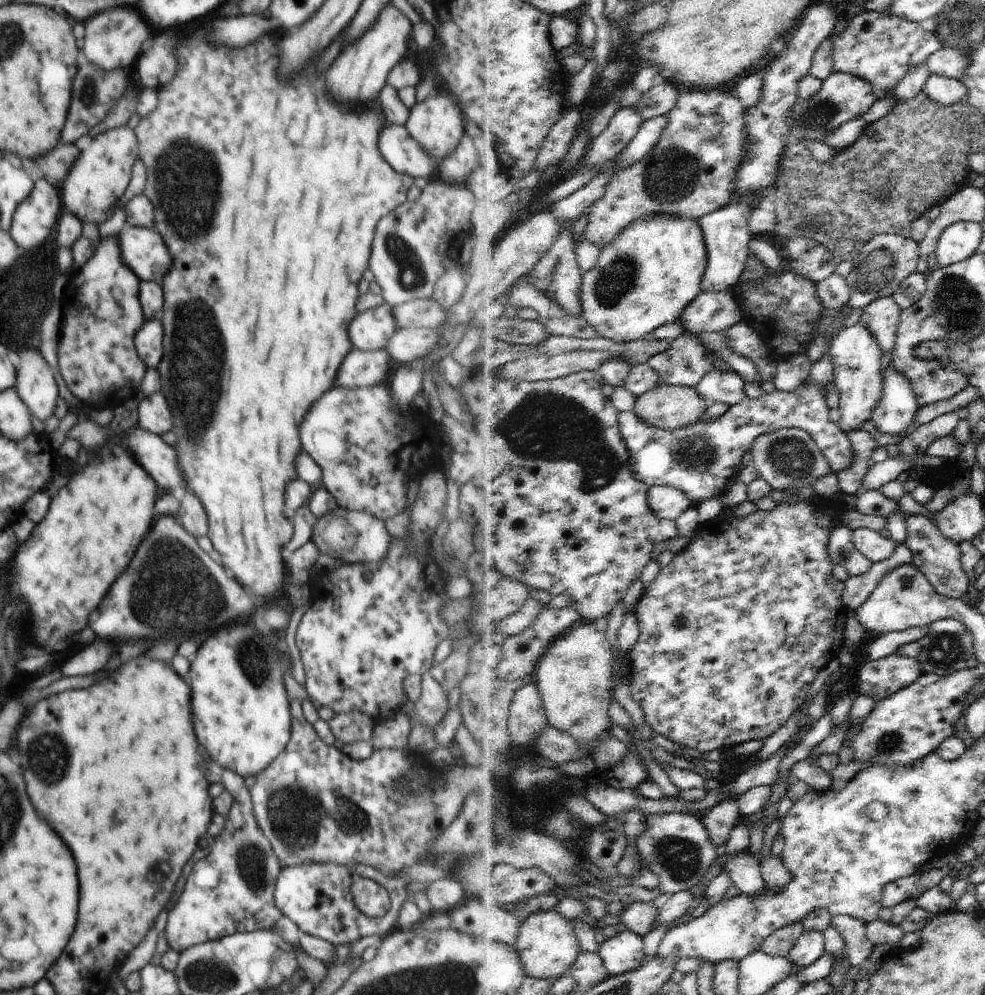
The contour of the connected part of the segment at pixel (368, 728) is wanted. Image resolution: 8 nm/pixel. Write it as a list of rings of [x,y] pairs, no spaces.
[[[362,712],[337,714],[329,720],[332,734],[344,744],[360,741],[371,742],[375,725],[374,719]]]

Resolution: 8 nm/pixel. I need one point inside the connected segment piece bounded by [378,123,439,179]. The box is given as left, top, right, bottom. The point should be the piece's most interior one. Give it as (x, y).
(400, 150)

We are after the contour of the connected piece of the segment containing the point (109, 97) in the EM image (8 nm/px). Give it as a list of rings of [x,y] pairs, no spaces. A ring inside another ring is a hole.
[[[82,50],[78,54],[77,60],[78,74],[76,74],[74,86],[72,86],[72,100],[70,100],[68,118],[62,128],[62,142],[72,144],[79,144],[87,138],[90,128],[99,125],[106,118],[106,113],[112,110],[114,104],[122,98],[122,94],[128,90],[132,82],[128,78],[127,72],[122,68],[106,72],[106,70],[94,66],[88,58],[84,58]]]

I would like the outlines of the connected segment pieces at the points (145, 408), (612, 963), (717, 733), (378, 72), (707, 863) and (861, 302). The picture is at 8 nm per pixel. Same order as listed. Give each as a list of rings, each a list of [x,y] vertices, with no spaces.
[[[156,393],[145,396],[138,406],[138,425],[158,436],[172,431],[172,412],[164,394]]]
[[[630,928],[622,929],[617,935],[603,937],[600,954],[614,976],[641,969],[646,958],[646,942],[641,934]]]
[[[793,495],[787,502],[780,503],[776,510],[758,510],[745,517],[721,516],[713,521],[700,523],[687,549],[675,555],[672,562],[658,573],[636,605],[642,634],[636,648],[629,653],[632,659],[632,692],[636,702],[644,709],[646,722],[654,731],[682,746],[695,748],[702,754],[714,752],[718,748],[722,751],[723,748],[746,744],[750,740],[768,740],[782,726],[788,724],[788,720],[797,710],[801,710],[820,672],[838,658],[839,652],[845,646],[845,630],[851,610],[844,602],[846,581],[838,580],[834,576],[836,563],[830,552],[830,540],[836,526],[834,520],[842,518],[847,511],[840,506],[842,502],[837,502],[834,498],[822,499],[816,496],[814,499],[802,500],[800,496]]]
[[[392,4],[384,6],[372,28],[362,38],[348,44],[332,62],[332,68],[326,72],[328,90],[334,94],[334,98],[352,106],[354,102],[374,102],[378,98],[378,92],[387,83],[386,76],[390,68],[406,58],[406,46],[412,36],[412,26],[411,20],[398,8],[394,8]]]
[[[668,812],[645,816],[646,830],[638,836],[636,848],[650,868],[660,876],[662,892],[667,897],[694,888],[706,878],[712,864],[718,859],[718,846],[712,842],[710,830],[700,813]]]
[[[884,233],[874,238],[854,262],[855,267],[848,276],[853,290],[850,304],[855,308],[866,308],[876,300],[893,297],[902,283],[918,270],[920,248],[919,242],[899,234]]]

